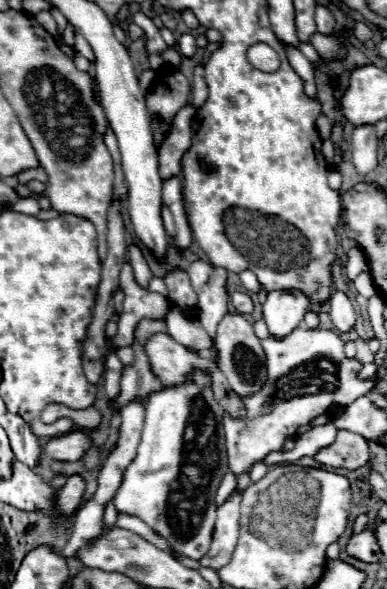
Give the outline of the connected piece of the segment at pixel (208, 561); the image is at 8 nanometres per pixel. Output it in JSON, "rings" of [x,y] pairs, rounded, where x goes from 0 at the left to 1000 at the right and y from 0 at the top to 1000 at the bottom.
{"rings":[[[599,834],[599,840],[563,861],[563,881],[548,905],[548,925],[543,925],[543,935],[517,949],[522,963],[543,963],[563,969],[594,952],[615,919],[620,851],[625,851],[625,834]]]}

